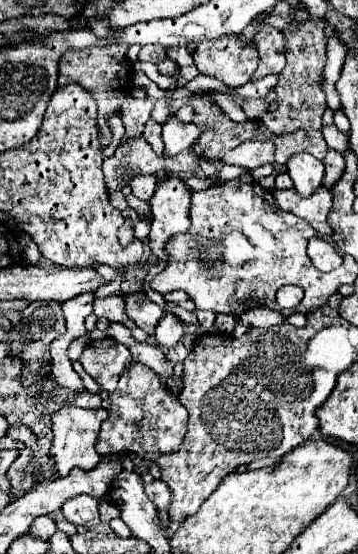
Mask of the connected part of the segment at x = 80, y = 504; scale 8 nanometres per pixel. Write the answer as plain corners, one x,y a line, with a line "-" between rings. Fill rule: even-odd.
81,495
81,497
67,501
67,505
63,505
61,511
63,511
63,517
73,525
83,525
83,527
91,529
99,523
97,499
87,497
87,495

